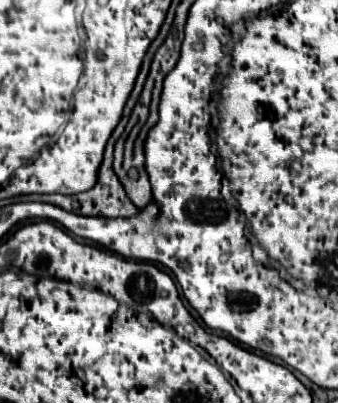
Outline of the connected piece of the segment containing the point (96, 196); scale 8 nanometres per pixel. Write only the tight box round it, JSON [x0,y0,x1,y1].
[30,144,138,218]

